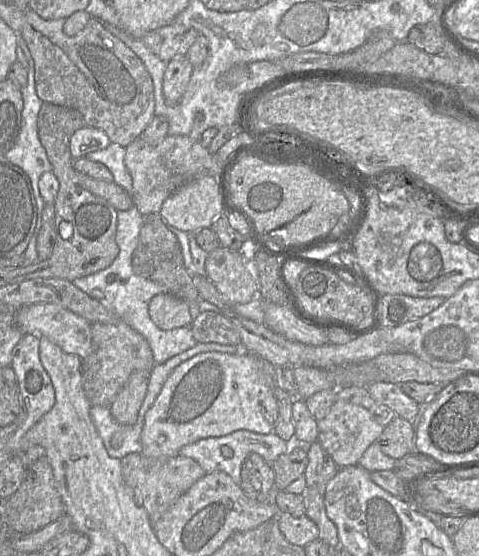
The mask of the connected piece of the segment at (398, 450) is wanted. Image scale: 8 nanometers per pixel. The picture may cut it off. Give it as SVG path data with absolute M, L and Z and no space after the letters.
M400 416L383 427L382 433L376 439L380 450L395 460L404 457L413 451L414 430L412 423Z

